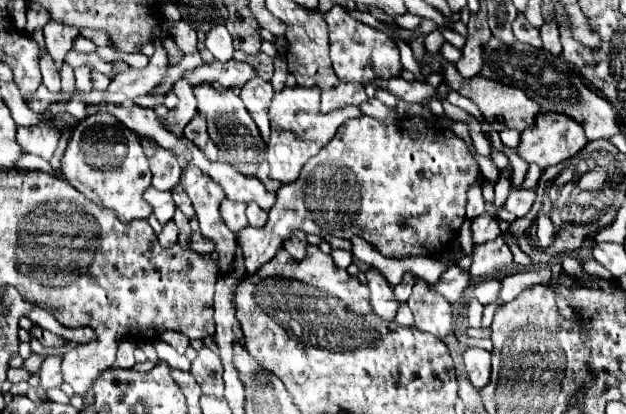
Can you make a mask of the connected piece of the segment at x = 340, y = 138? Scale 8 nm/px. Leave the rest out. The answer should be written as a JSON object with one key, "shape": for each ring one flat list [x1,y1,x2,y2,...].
{"shape":[[355,118,355,120,347,120,339,130,337,136,317,154,313,156,313,160,309,160,309,164,305,164,305,168,301,170,301,176,297,178,297,182,293,184,283,184,277,192,277,202,273,206,273,210,269,212,269,220,263,228,245,228,243,232,239,232,237,236,237,244,243,250,243,260,245,260,245,270,249,276,257,274,259,268,263,264,267,264,269,260,273,260,273,256,277,254,277,250,283,246,285,238,289,238,295,230,303,230,307,234,333,234,333,236,343,236,343,238,351,238,351,236,361,236,367,242,371,242,383,256,393,256,393,258,405,258,405,256,439,256,443,254,449,244,455,240,461,224,465,222,465,200,467,200,467,190,469,186,477,180,479,174,479,166,475,162,475,158,471,156,471,152,467,152,467,144,453,134,451,128,439,124,439,122,413,122,413,120,395,120,395,122,379,122,373,118]]}

